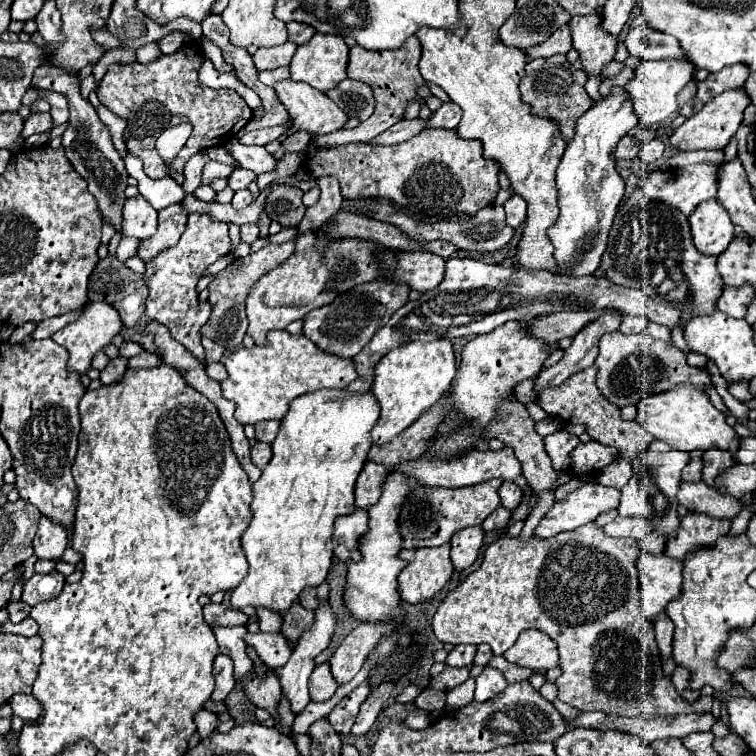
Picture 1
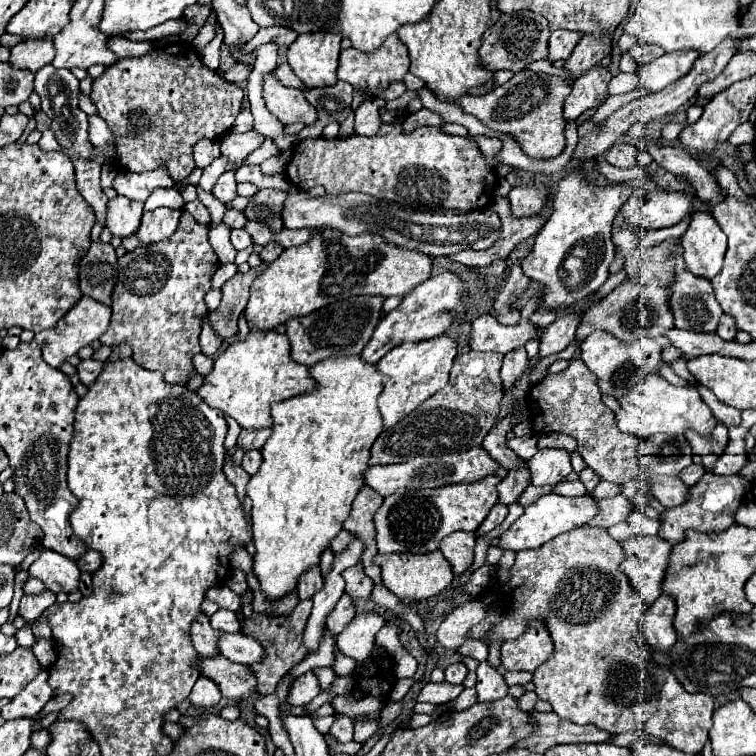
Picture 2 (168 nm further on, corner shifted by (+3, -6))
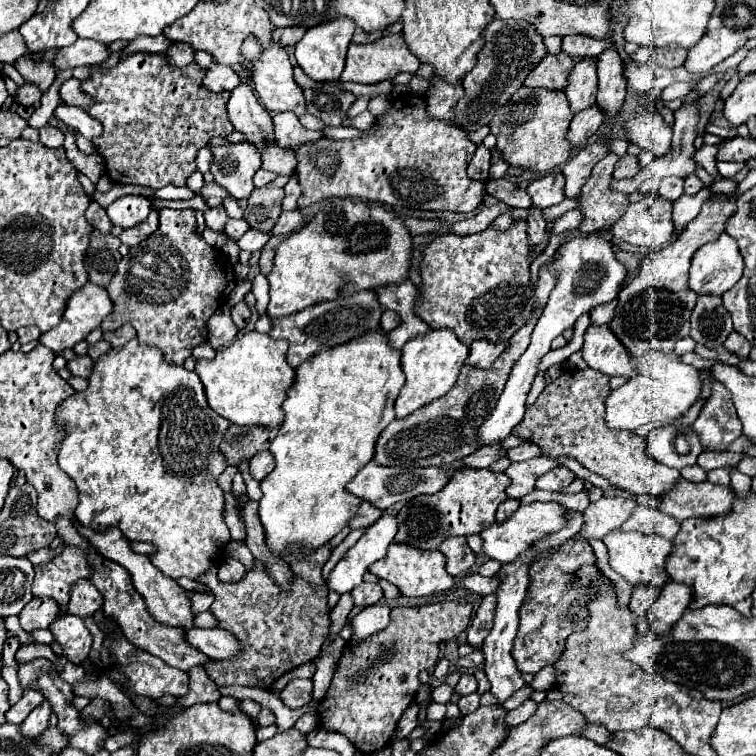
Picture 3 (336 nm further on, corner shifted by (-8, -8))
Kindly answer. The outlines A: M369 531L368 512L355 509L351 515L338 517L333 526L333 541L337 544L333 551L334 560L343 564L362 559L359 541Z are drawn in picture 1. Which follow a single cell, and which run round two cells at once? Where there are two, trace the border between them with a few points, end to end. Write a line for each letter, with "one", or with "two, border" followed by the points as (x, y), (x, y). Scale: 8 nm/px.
A: one

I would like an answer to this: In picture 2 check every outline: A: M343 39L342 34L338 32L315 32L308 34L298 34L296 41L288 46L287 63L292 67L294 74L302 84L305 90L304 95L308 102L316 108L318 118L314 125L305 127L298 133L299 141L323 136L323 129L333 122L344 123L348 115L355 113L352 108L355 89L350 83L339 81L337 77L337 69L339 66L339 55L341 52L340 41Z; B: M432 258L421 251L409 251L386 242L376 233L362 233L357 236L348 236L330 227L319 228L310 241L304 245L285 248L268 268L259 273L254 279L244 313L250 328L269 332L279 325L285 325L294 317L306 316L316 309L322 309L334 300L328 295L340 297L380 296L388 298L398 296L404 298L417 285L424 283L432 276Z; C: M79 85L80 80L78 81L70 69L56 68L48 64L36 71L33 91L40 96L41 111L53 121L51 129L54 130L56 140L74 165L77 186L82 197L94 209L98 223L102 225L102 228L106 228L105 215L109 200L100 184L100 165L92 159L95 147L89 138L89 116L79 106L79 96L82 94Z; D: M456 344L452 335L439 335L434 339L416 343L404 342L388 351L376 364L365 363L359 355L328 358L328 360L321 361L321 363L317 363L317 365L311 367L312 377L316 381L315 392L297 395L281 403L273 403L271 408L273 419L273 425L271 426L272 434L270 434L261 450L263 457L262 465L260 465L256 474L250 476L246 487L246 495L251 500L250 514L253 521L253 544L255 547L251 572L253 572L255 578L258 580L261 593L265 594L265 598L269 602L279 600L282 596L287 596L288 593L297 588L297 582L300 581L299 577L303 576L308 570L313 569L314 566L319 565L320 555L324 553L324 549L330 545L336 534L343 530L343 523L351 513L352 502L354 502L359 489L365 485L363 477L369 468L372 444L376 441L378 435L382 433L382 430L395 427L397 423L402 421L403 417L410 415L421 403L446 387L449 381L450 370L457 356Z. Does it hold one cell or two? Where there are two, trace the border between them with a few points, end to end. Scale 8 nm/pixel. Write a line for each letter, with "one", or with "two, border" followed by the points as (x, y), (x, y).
A: two, border (338, 81), (323, 88), (314, 87), (305, 90)
B: one
C: two, border (66, 153), (68, 151), (76, 154), (84, 161), (93, 162)
D: two, border (376, 364), (375, 366), (386, 378), (376, 400), (383, 429)

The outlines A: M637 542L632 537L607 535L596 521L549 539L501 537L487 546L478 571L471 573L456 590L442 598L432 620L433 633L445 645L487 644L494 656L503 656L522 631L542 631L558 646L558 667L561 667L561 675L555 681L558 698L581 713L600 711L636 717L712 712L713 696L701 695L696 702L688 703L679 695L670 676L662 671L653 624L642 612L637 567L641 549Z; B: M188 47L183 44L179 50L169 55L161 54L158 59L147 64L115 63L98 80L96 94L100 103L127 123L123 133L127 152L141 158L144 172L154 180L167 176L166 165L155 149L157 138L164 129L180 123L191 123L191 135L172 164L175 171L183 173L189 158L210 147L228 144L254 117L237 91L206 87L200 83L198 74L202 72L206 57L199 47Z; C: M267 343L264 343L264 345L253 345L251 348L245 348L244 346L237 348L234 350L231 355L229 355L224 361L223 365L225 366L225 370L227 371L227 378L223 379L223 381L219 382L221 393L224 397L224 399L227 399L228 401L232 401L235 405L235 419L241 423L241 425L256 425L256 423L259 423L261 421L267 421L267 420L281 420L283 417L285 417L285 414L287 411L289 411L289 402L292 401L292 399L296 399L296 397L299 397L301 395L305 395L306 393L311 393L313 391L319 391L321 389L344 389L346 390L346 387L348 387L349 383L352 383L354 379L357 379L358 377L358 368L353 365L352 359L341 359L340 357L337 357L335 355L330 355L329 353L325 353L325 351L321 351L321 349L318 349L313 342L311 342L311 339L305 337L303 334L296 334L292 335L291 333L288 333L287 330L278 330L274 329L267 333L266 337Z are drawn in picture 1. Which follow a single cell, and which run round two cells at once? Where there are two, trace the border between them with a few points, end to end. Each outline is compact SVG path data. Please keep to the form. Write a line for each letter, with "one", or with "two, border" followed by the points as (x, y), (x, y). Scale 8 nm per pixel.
A: one
B: one
C: one

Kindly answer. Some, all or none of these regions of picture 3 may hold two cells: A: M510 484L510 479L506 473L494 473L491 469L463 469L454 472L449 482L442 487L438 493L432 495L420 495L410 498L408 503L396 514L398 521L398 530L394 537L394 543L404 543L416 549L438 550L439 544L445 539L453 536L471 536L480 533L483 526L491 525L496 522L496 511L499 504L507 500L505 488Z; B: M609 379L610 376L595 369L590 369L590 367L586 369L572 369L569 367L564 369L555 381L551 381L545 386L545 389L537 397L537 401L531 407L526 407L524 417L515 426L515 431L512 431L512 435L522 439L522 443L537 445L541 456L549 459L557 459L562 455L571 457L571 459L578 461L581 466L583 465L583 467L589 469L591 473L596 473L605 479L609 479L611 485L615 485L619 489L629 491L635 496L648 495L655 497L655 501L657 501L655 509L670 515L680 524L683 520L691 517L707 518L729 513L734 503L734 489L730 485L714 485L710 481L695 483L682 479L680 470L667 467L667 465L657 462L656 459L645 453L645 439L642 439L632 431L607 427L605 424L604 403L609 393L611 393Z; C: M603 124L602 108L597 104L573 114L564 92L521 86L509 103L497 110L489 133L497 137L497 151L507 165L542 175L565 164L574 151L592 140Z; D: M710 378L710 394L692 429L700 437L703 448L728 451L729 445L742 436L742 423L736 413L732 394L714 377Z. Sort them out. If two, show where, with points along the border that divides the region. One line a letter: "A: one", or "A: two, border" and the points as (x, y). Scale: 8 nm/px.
A: one
B: two, border (681, 477), (669, 490), (653, 496)
C: two, border (574, 114), (565, 134), (566, 140), (573, 151)
D: one

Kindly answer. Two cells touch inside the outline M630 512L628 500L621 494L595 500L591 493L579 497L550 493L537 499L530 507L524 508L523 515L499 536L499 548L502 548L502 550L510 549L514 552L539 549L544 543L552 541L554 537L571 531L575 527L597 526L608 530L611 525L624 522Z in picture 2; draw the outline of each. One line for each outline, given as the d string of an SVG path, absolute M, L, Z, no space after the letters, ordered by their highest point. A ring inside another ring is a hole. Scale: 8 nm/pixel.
M556 493L543 495L533 505L525 507L523 515L499 536L499 548L510 549L514 552L539 549L544 543L552 541L561 533L571 531L575 527L587 526L589 521L596 517L598 510L597 500L592 497L591 493L579 497L562 496Z
M621 494L597 500L597 505L599 508L597 515L589 521L587 526L597 526L608 530L611 525L624 522L631 512L628 500Z

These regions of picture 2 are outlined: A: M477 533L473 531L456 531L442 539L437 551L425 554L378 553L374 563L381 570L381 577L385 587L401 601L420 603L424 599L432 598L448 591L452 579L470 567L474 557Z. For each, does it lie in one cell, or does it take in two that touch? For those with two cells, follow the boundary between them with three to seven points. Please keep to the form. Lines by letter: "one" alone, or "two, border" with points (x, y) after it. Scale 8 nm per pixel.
A: two, border (439, 549), (447, 563), (454, 576)

